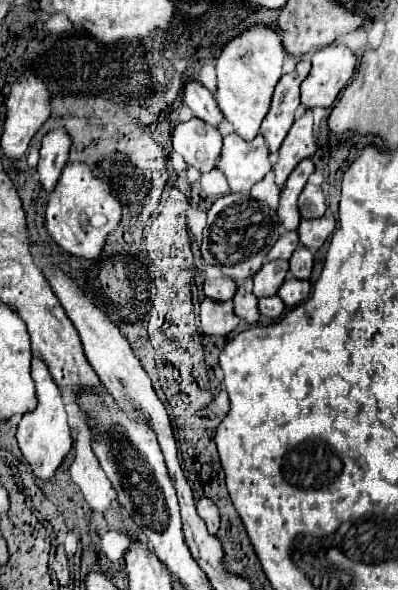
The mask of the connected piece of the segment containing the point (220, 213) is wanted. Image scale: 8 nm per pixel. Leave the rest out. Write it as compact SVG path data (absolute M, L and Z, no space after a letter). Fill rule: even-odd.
M231 193L217 199L209 209L207 227L203 231L201 255L205 263L217 265L225 277L231 277L233 281L241 283L261 269L269 249L277 239L279 239L277 211L269 203L257 201L247 193Z

